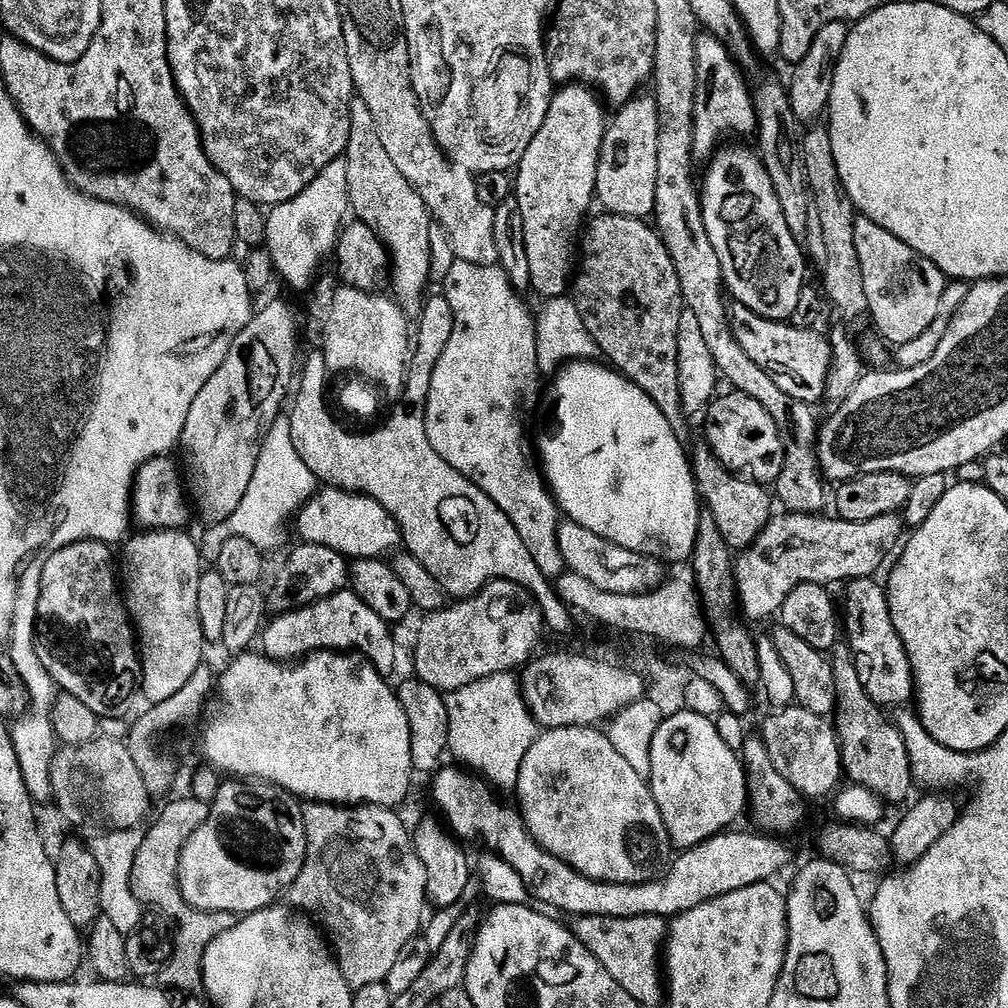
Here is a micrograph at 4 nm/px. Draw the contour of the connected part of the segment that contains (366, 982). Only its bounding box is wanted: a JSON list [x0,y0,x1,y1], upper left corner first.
[286,802,428,990]

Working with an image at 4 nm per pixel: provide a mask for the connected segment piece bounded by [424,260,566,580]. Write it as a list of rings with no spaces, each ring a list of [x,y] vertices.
[[[456,260],[442,285],[442,294],[450,302],[450,310],[454,310],[454,334],[450,334],[450,342],[446,342],[446,350],[442,350],[442,358],[438,358],[438,366],[434,366],[434,374],[430,378],[424,419],[427,437],[444,461],[474,482],[504,510],[510,522],[514,522],[514,530],[518,530],[522,542],[526,542],[526,550],[530,550],[534,562],[538,562],[538,570],[542,570],[548,579],[555,580],[563,575],[566,566],[561,556],[559,537],[562,514],[548,490],[543,473],[539,469],[534,470],[534,458],[530,456],[520,416],[524,408],[532,408],[540,400],[542,373],[538,366],[533,313],[528,313],[520,301],[521,293],[512,285],[503,268],[495,264],[474,266],[470,262]]]

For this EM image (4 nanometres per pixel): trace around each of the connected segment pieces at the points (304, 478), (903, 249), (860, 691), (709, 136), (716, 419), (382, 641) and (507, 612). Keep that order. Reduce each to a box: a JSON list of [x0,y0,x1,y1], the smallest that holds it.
[[200,414,317,564],[854,216,946,346],[830,643,914,805],[693,34,756,161],[704,390,784,485],[262,590,396,674],[412,580,546,694]]

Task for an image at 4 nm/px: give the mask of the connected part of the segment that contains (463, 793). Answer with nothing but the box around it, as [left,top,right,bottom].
[432,766,792,918]

